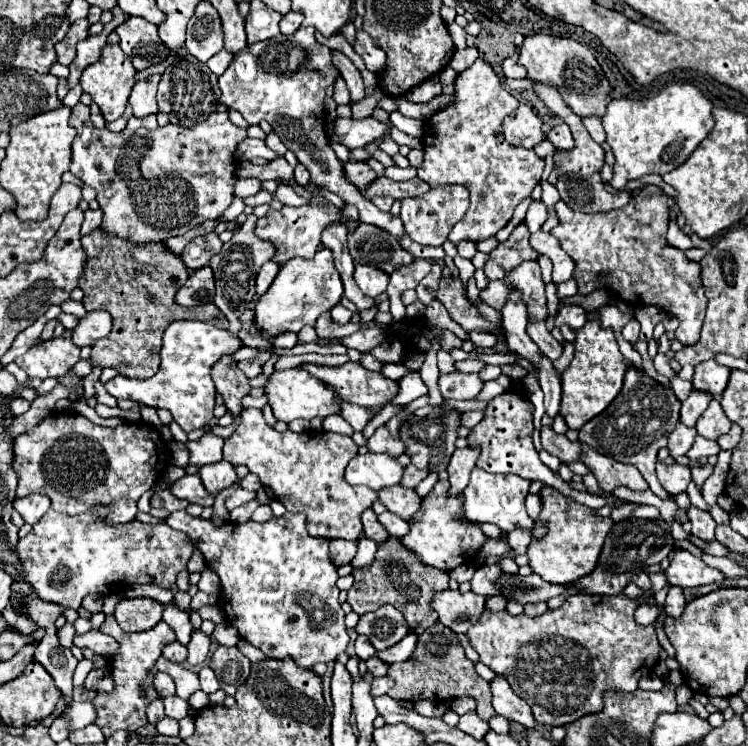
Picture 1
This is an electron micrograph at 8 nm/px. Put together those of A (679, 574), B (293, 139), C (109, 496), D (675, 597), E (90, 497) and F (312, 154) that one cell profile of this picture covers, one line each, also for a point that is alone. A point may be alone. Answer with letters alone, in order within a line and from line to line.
A
B F
C E
D

